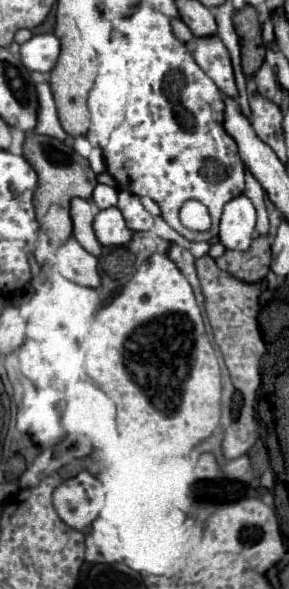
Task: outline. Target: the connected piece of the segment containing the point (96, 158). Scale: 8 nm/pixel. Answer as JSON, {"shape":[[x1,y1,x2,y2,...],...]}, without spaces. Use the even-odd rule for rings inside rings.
{"shape":[[95,147,95,149,91,151,91,155,89,155,89,163,91,163,93,173,97,173,97,175,107,171,107,169,105,169,105,161,103,161,103,153,101,153,99,147]]}

